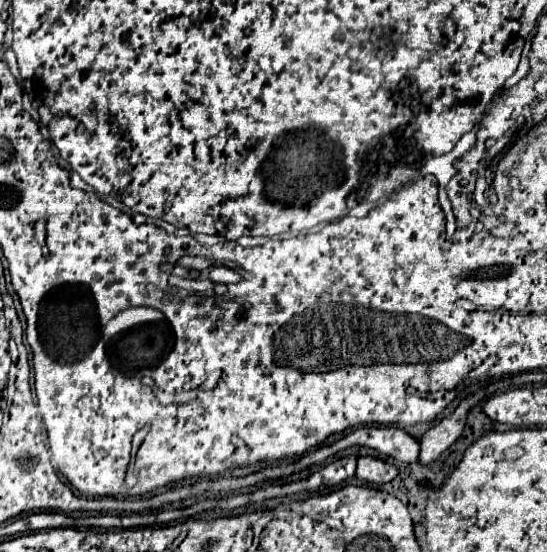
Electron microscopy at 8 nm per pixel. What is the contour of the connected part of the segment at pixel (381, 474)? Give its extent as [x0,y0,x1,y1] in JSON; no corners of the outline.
[357,457,397,485]

